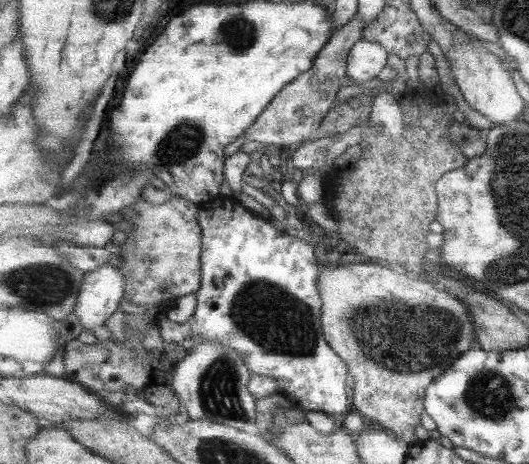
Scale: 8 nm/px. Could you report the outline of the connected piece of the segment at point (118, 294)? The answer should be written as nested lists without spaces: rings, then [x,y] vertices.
[[[104,264],[86,274],[78,305],[73,311],[83,331],[93,332],[97,327],[106,325],[106,321],[120,307],[126,293],[124,287],[126,278],[122,274],[122,267]]]

